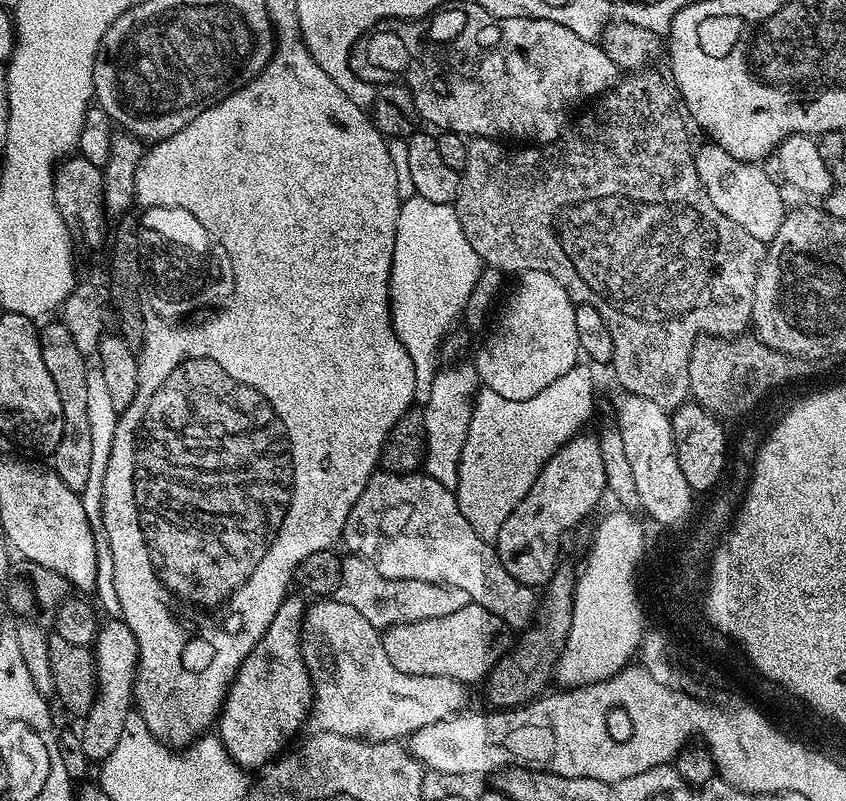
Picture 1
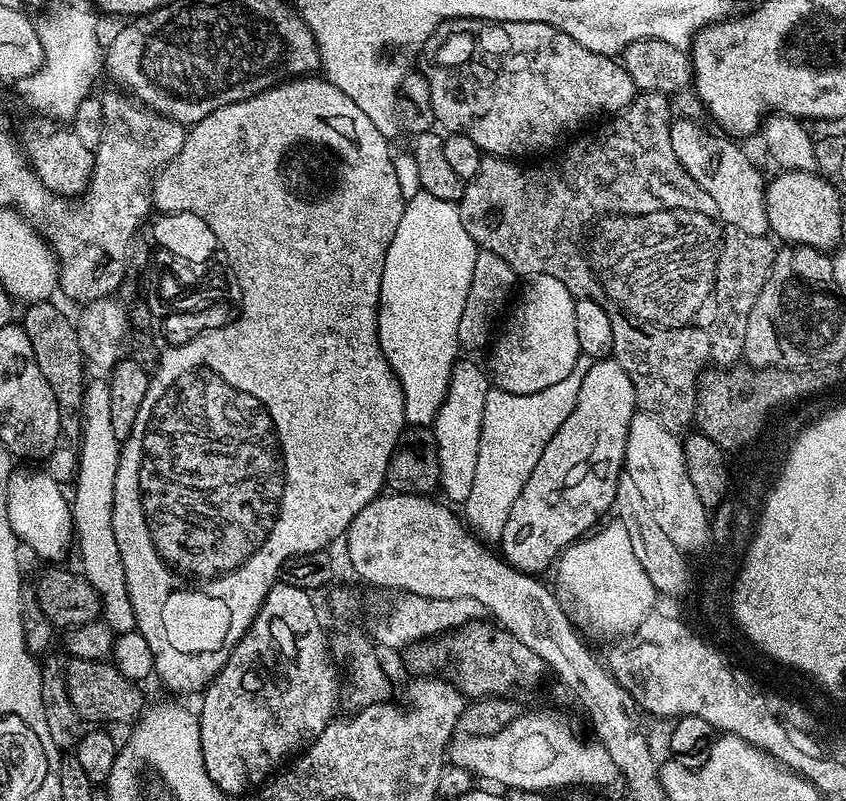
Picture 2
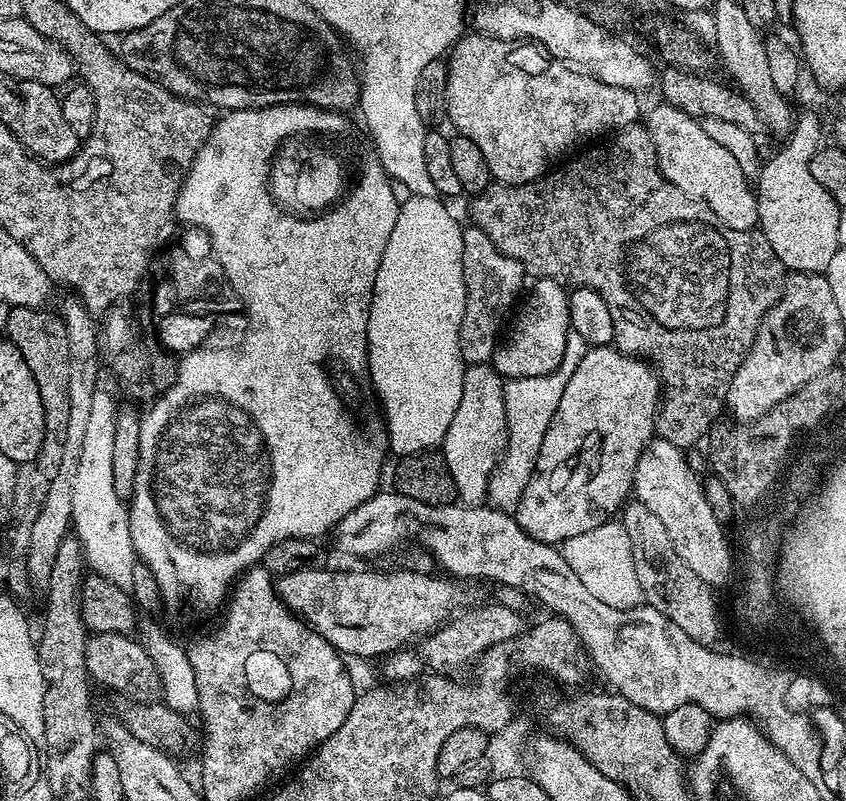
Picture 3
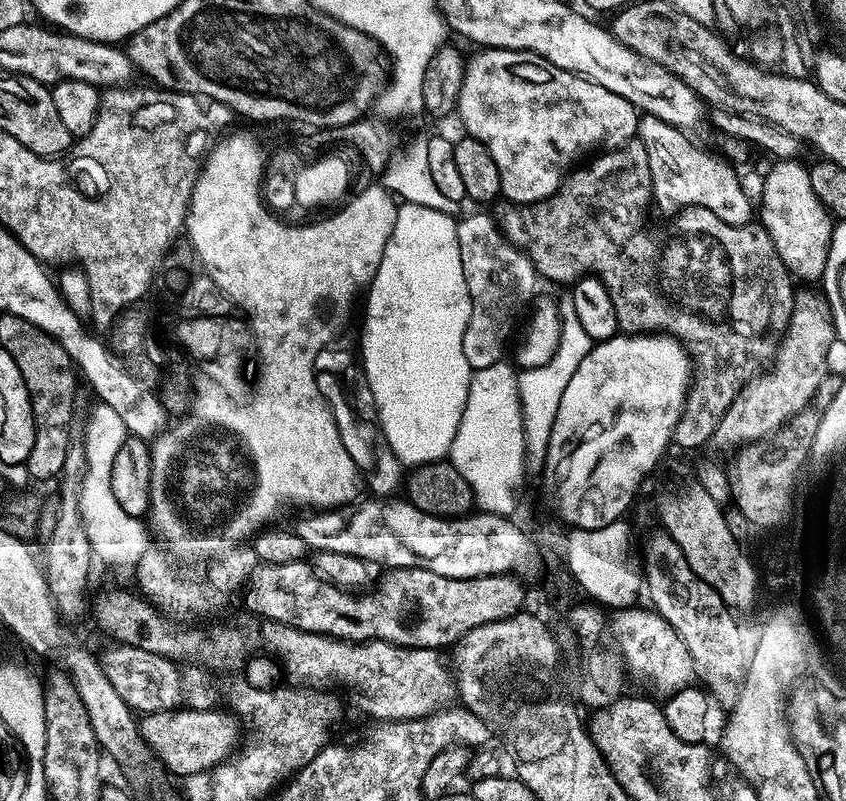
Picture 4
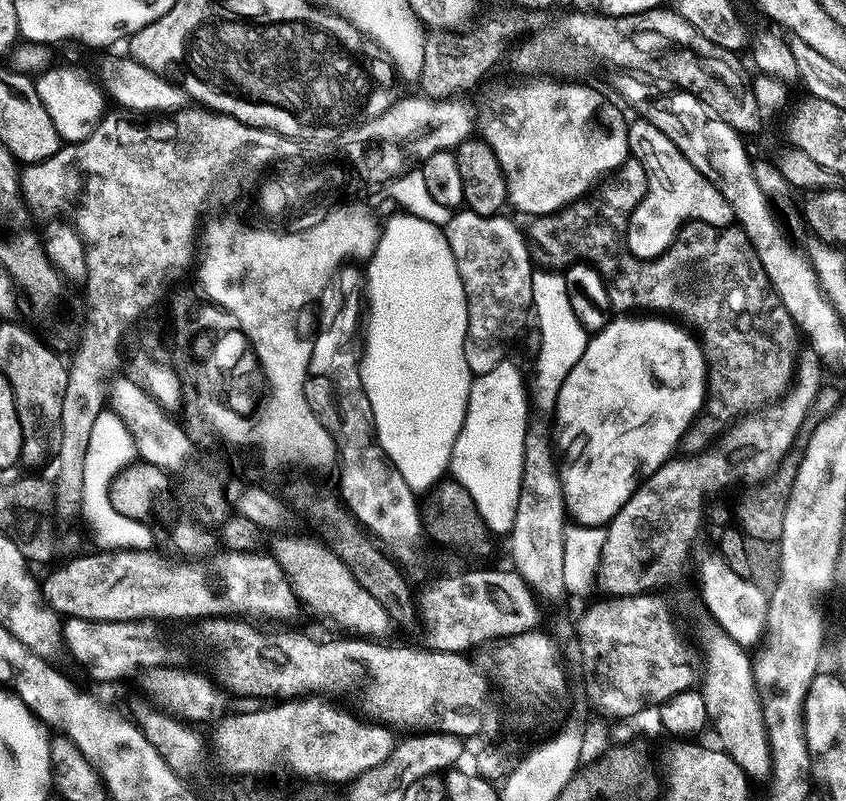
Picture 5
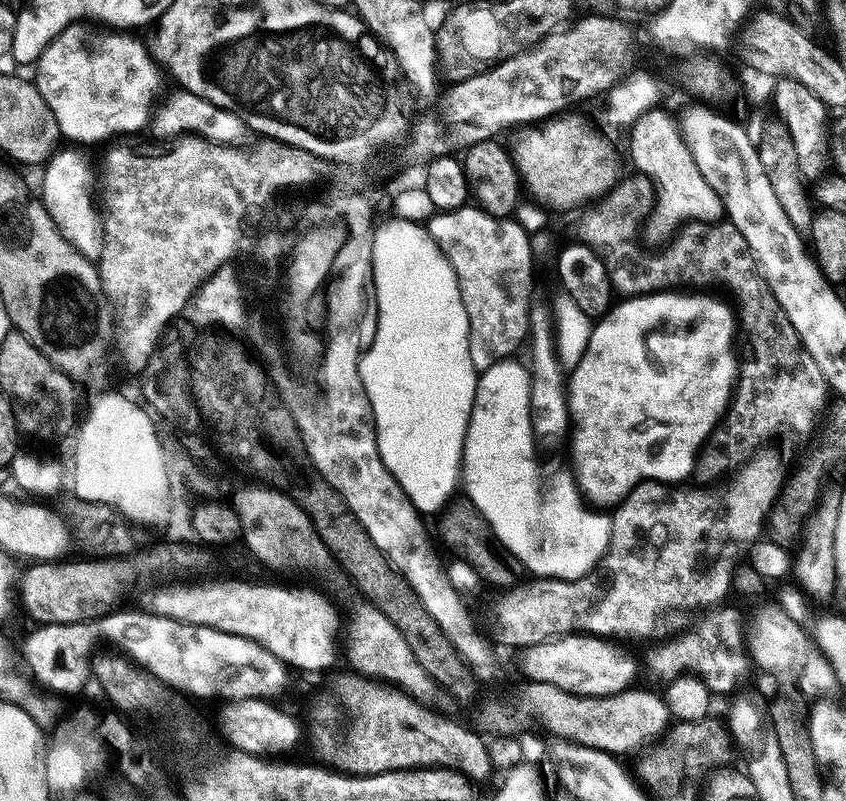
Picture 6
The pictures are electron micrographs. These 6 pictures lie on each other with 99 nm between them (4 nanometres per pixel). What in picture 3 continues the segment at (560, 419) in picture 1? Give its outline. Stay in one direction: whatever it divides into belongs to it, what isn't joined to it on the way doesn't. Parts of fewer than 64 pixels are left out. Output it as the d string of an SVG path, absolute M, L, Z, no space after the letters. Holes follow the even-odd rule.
M569 331L566 354L562 354L562 362L553 372L538 378L504 381L508 444L504 447L504 455L500 457L500 462L492 471L488 483L488 500L491 507L511 513L520 505L520 499L526 490L526 482L530 482L532 472L536 468L538 450L542 450L542 438L546 438L546 430L554 418L554 410L558 410L562 390L566 390L566 382L570 382L570 374L574 374L578 362L582 362L589 347L585 340L578 338L576 332Z

